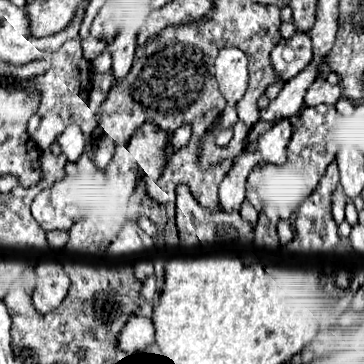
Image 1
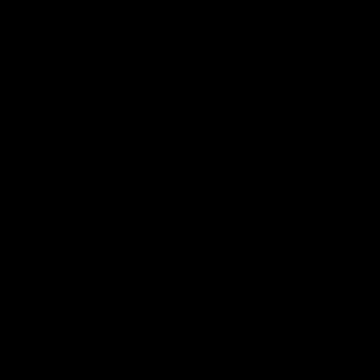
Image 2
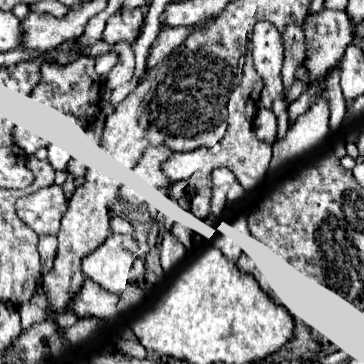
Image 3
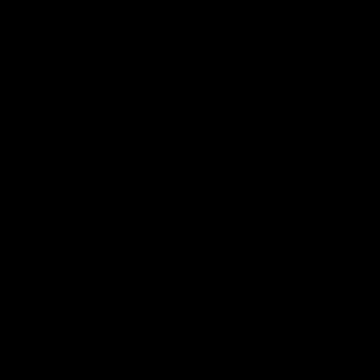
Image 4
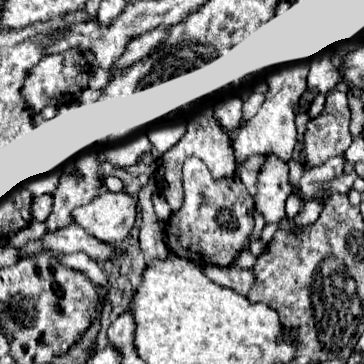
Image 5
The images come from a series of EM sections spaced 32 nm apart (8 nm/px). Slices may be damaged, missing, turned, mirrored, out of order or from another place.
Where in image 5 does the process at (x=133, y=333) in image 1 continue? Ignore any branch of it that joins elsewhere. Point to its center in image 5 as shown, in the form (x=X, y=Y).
(x=108, y=361)

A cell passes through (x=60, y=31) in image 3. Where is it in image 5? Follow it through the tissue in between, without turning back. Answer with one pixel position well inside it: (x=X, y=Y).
(x=33, y=4)

